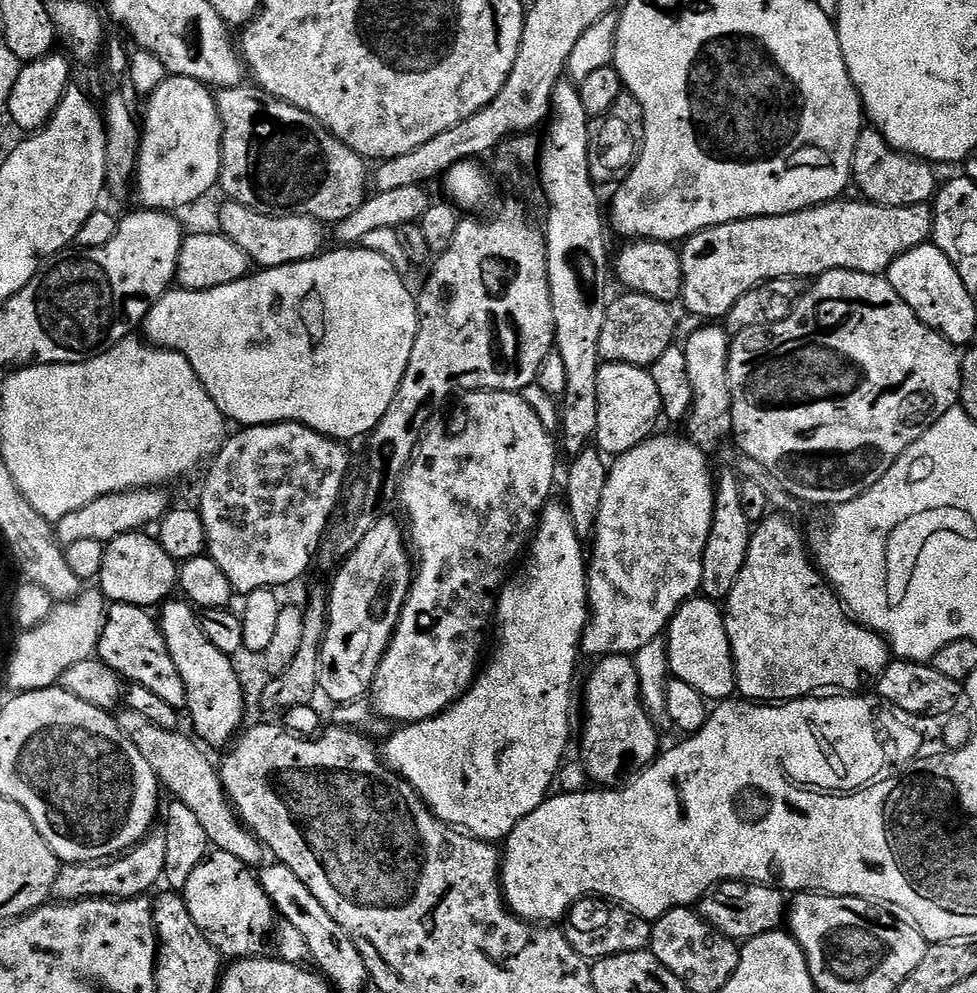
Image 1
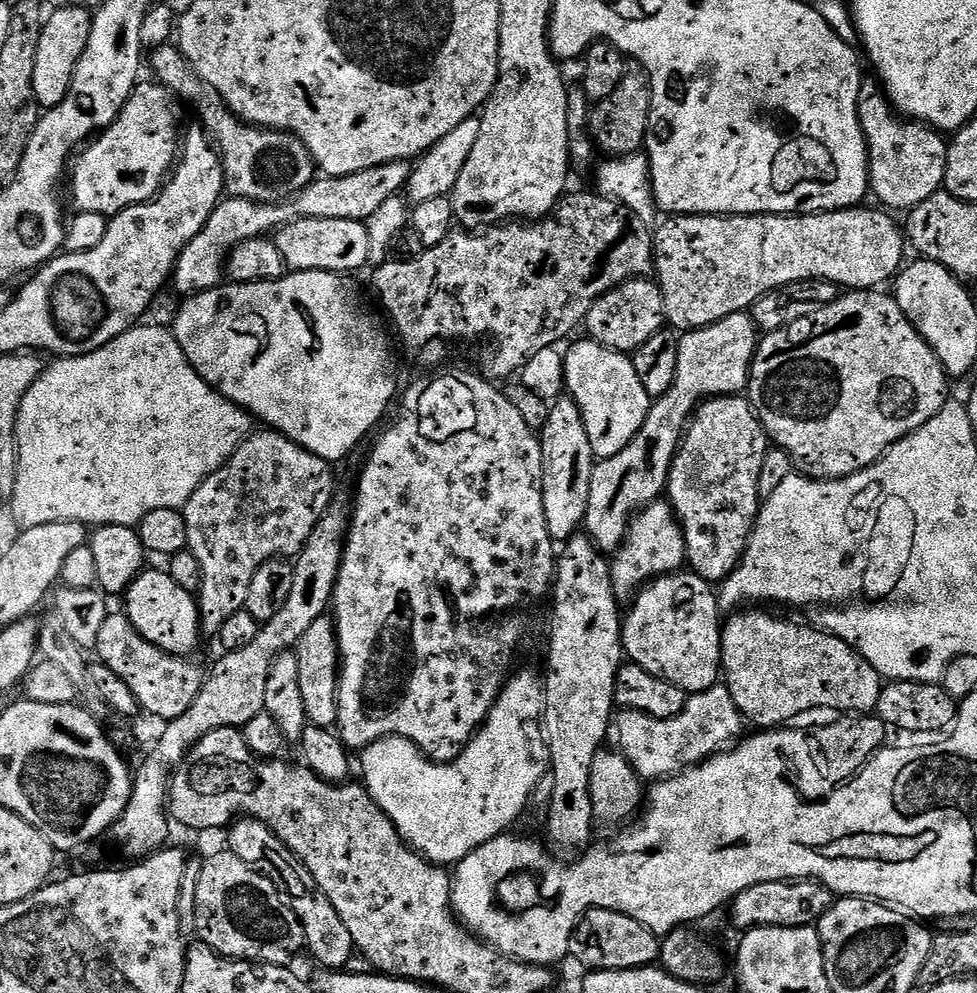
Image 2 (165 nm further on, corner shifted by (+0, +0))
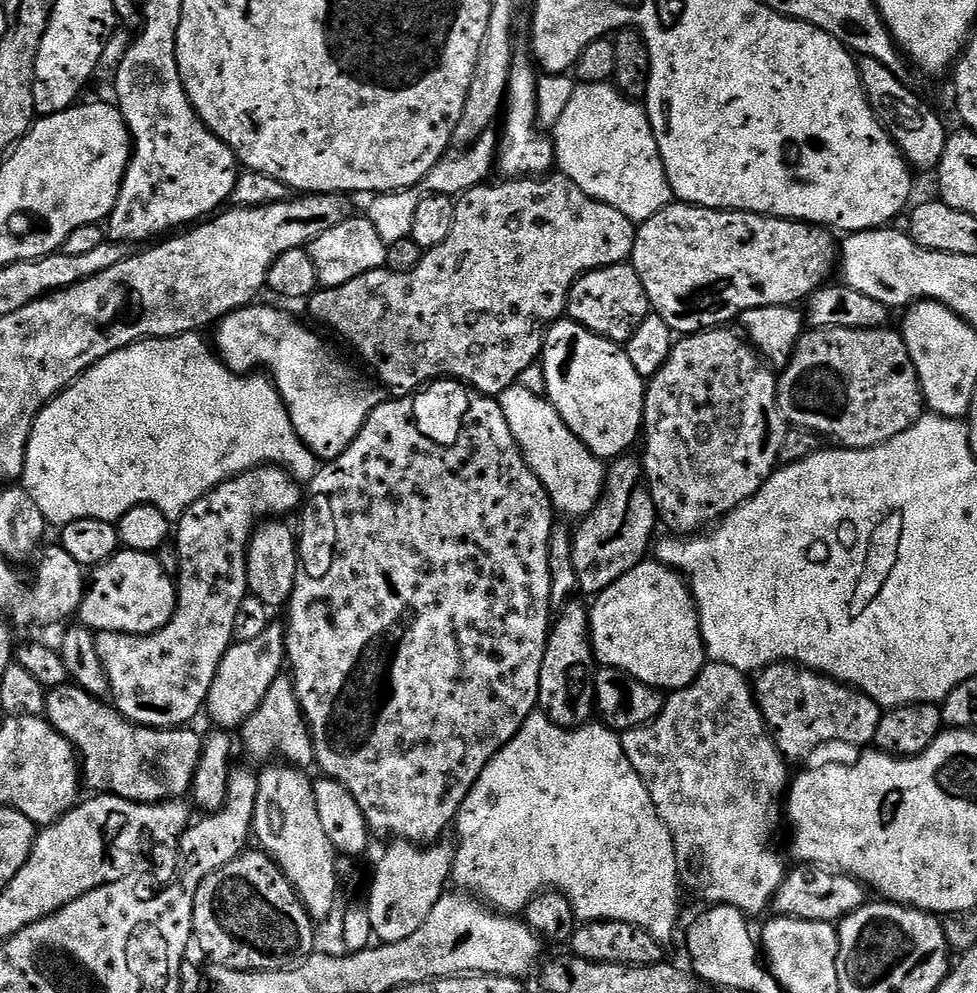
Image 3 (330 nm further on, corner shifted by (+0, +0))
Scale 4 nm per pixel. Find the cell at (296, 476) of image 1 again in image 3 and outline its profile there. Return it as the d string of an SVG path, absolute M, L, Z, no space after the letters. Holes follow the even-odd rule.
M265 464L222 482L180 515L174 528L174 543L180 555L181 569L192 568L192 589L189 592L177 591L172 621L165 628L151 632L149 636L135 636L125 632L95 633L98 658L102 658L110 700L117 712L141 728L183 728L191 725L191 720L199 712L201 715L208 703L210 686L218 666L234 643L234 618L238 615L238 606L242 598L250 595L248 542L252 533L261 522L269 518L284 518L287 512L295 513L301 504L302 485L292 477L291 472L275 464Z

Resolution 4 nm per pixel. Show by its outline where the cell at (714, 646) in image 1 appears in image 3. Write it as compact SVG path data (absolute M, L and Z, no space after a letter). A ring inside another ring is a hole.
M646 558L591 603L592 655L603 667L617 668L661 690L685 688L699 678L706 663L700 615L692 589L677 569Z

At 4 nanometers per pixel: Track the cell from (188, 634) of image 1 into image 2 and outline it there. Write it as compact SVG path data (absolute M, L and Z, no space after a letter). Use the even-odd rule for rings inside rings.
M167 571L141 572L135 582L128 587L126 599L128 599L128 609L126 609L128 620L134 626L134 630L138 630L142 638L146 638L146 642L158 646L164 652L169 652L171 656L188 658L193 655L191 652L199 646L200 636L202 637L202 608L201 605L200 608L196 605L197 597L193 593L182 590L182 586L178 586L178 582L174 582L174 578L170 578Z

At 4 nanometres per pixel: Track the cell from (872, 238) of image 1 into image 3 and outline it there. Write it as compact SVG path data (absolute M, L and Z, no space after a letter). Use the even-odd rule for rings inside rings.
M671 202L660 212L641 223L636 229L636 241L632 247L630 263L642 278L642 286L646 290L649 309L666 322L676 334L706 332L709 328L719 328L733 323L742 313L758 306L796 306L807 301L808 297L818 288L829 283L828 276L838 264L838 244L832 241L833 233L823 226L813 226L798 220L779 220L777 216L759 216L753 212L729 212L723 208L697 208L695 204Z

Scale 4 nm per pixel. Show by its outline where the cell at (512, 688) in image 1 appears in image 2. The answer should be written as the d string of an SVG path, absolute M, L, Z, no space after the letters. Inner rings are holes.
M517 671L515 675L505 684L503 691L500 692L500 697L496 700L496 705L493 706L490 714L484 720L484 724L480 727L479 732L473 736L472 741L464 748L464 753L456 760L450 760L446 764L440 764L436 760L431 760L429 756L425 756L422 749L414 742L410 742L401 736L387 736L378 742L374 742L370 746L366 746L359 753L360 764L358 760L358 772L362 777L362 783L368 789L370 798L374 798L374 802L381 808L384 813L390 818L390 822L394 822L394 826L400 832L401 838L406 841L409 848L414 852L419 852L425 860L431 860L434 864L441 866L455 866L459 864L462 858L466 858L466 854L470 854L474 850L478 850L478 846L482 846L486 842L490 842L496 836L505 835L509 831L508 828L520 815L524 812L524 807L528 804L528 799L536 792L536 787L539 786L550 772L548 763L548 741L544 738L544 729L542 721L544 718L544 682L538 675L535 676L532 672Z

